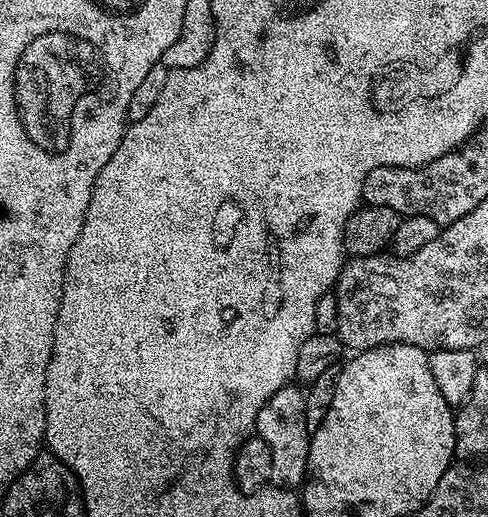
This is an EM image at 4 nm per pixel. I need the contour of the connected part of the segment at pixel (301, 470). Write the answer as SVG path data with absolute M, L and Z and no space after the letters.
M289 384L274 392L274 396L270 396L266 404L262 404L256 421L255 433L264 441L266 448L270 448L271 481L280 486L288 486L284 488L299 487L308 472L310 431L306 428L306 394L299 388L301 389L299 385Z

